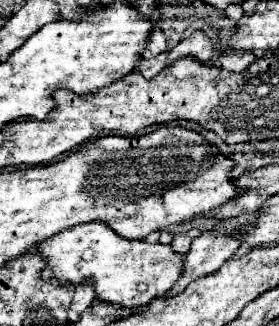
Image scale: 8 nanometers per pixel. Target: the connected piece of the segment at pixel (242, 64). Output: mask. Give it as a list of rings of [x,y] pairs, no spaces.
[[[224,49],[218,55],[218,63],[226,71],[244,71],[256,57],[248,51],[234,51],[234,49]]]

